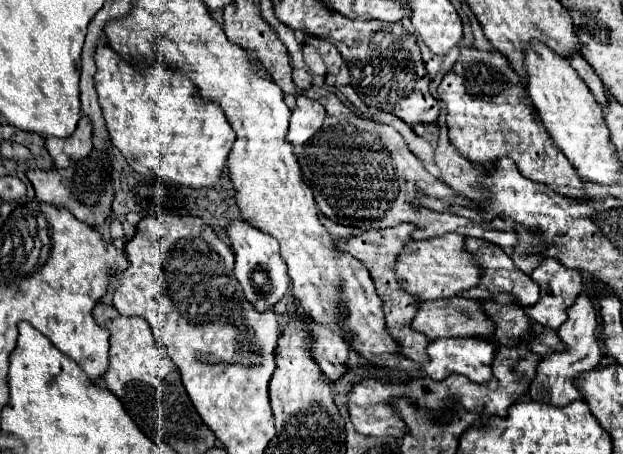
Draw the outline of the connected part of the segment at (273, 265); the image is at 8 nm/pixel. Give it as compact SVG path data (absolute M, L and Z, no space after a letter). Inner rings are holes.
M232 222L228 226L228 236L232 242L232 250L236 254L234 276L238 278L244 290L244 298L248 298L248 302L256 306L256 310L260 312L276 308L276 304L288 294L288 288L290 288L290 278L286 274L286 262L280 256L276 238L260 232L248 222Z

